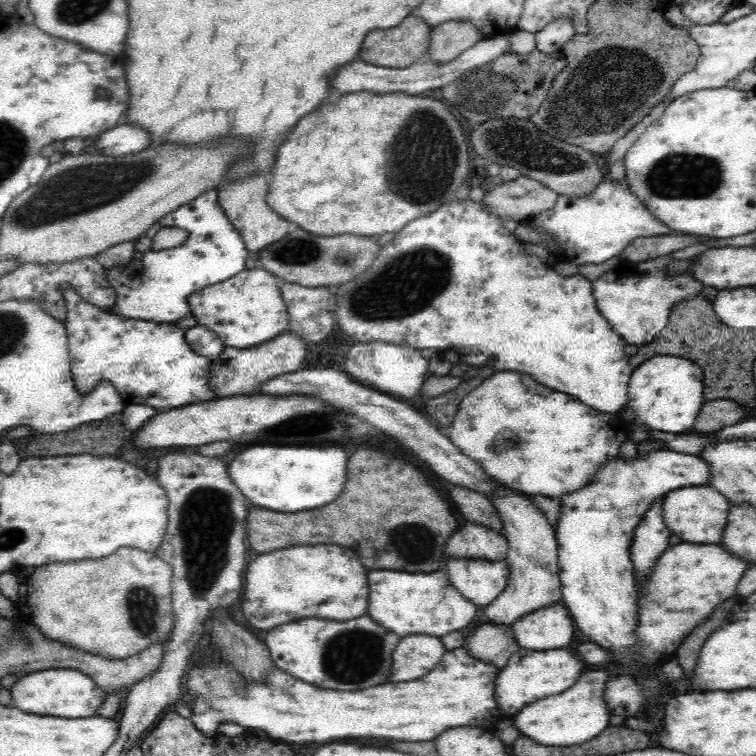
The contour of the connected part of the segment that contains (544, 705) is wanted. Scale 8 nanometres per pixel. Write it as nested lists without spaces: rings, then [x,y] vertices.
[[[604,670],[582,672],[572,688],[564,690],[562,694],[548,696],[536,704],[530,704],[528,708],[522,708],[520,716],[512,718],[514,726],[520,730],[520,734],[544,746],[572,746],[588,742],[600,736],[600,732],[604,732],[606,728],[610,728],[612,710],[608,710],[608,702],[604,696],[608,680],[610,678]]]

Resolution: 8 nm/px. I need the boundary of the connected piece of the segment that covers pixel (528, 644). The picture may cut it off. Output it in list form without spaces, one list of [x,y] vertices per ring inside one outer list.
[[[552,604],[512,624],[514,642],[526,650],[560,650],[572,642],[574,620],[564,604]]]

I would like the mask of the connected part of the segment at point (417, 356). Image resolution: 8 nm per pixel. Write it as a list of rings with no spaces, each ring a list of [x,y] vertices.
[[[374,342],[374,344],[354,344],[346,358],[344,358],[344,372],[358,382],[364,388],[384,392],[394,398],[406,398],[412,400],[414,396],[420,394],[424,382],[428,380],[428,362],[430,358],[424,356],[422,350],[416,348],[400,348],[398,344],[384,344],[384,342]]]

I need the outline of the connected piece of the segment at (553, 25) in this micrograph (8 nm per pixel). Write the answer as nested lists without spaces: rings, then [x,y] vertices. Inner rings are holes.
[[[572,16],[556,18],[554,22],[548,22],[548,26],[536,34],[536,50],[540,50],[542,54],[562,52],[562,48],[574,36],[576,36],[576,32],[574,32]]]

